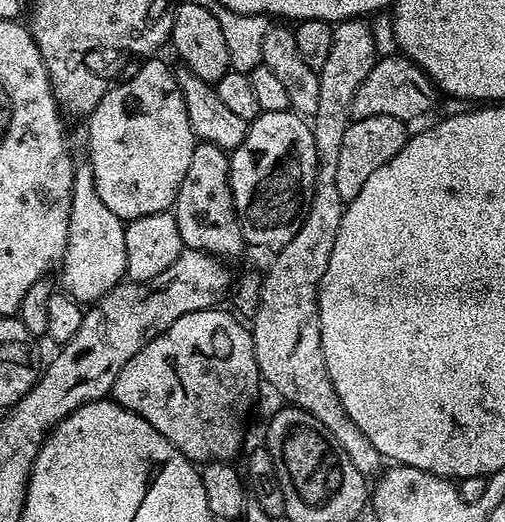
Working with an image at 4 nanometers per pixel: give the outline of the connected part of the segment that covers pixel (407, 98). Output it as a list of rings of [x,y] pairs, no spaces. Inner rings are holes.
[[[383,54],[372,65],[372,73],[368,73],[364,81],[360,81],[360,89],[356,89],[356,97],[352,97],[351,120],[383,115],[411,121],[410,119],[418,119],[421,115],[429,113],[430,106],[434,103],[434,95],[436,96],[434,83],[405,55],[393,54]]]

